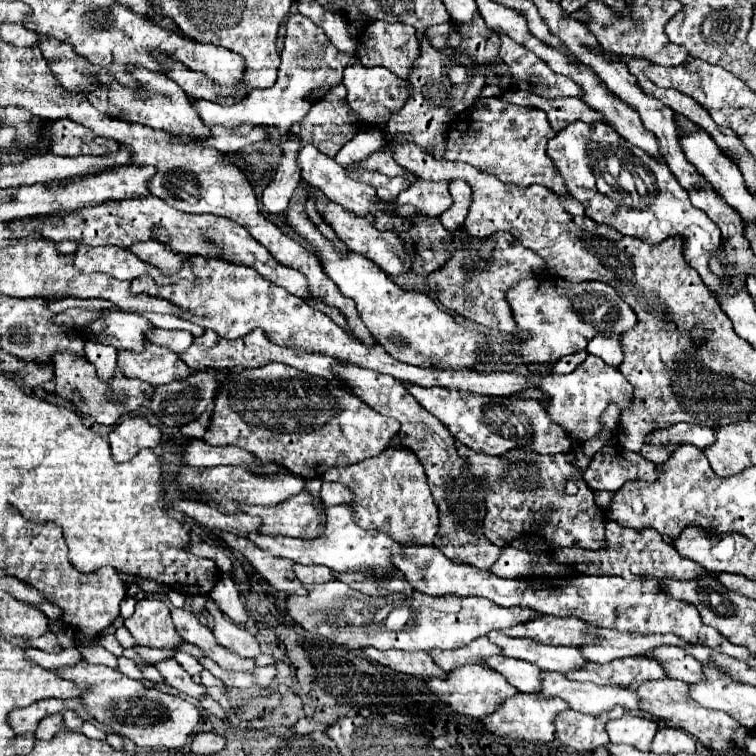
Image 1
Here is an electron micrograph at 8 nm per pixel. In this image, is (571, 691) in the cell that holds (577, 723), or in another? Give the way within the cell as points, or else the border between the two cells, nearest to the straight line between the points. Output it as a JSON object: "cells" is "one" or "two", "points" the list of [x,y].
{"cells":"two","points":[[569,708],[585,714],[597,715],[604,714],[615,706],[622,706],[627,712]]}

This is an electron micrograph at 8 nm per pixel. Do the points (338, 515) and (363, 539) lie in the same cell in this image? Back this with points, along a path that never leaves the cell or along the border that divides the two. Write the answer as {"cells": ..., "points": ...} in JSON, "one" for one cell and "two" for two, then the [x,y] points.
{"cells":"one","points":[[343,534]]}

